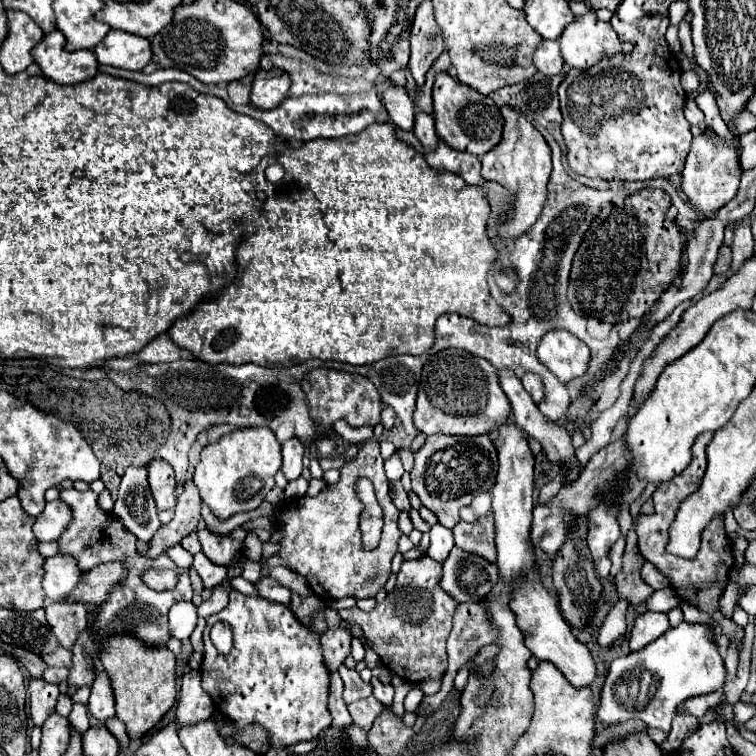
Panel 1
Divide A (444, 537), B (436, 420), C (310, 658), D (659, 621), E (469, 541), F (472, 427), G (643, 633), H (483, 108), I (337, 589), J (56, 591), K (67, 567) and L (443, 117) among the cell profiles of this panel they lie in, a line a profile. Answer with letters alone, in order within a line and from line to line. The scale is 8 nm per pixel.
A
B F
C
D G
E
H L
I
J K

